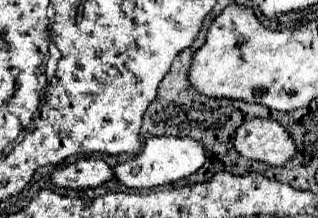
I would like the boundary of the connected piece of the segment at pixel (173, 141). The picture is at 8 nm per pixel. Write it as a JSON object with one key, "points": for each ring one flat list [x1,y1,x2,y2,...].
{"points":[[151,137,145,141,143,151,125,163,119,163,113,169,113,175,119,183,123,183,129,189,151,189,151,187,185,179,191,173,195,173,203,163,205,163,205,151,203,151,203,145,197,143,195,139]]}

